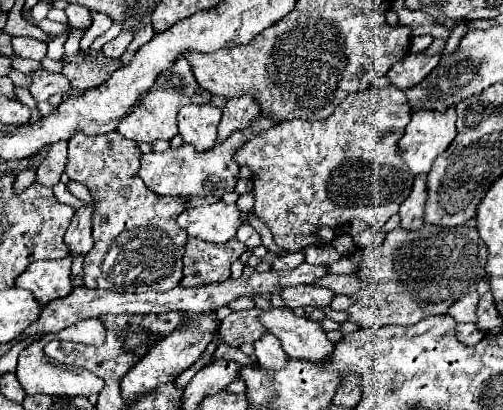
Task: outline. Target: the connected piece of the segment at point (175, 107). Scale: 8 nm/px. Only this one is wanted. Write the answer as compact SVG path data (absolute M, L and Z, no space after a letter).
M185 57L177 59L175 65L167 71L163 71L155 85L151 87L151 91L147 93L147 97L129 113L123 117L123 121L119 123L117 131L127 137L127 139L133 139L133 141L155 141L155 139L165 139L169 141L171 137L177 135L177 111L183 107L183 105L191 105L191 103L209 103L211 99L211 93L203 91L197 81L195 81L195 75L191 71L191 65Z

